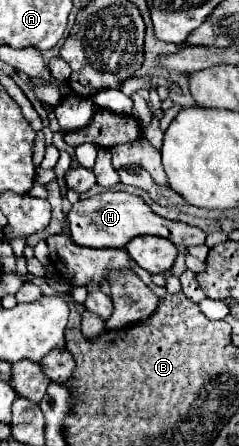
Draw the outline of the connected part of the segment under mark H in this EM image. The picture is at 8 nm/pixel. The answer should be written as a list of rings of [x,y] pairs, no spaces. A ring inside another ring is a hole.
[[[103,192],[93,198],[79,200],[77,204],[73,204],[73,208],[67,214],[67,226],[69,226],[73,242],[77,242],[79,246],[89,246],[89,248],[125,248],[125,244],[131,238],[145,236],[145,234],[167,238],[177,248],[197,246],[197,244],[203,244],[207,238],[207,234],[201,228],[189,226],[185,222],[167,220],[155,214],[141,196],[127,194],[127,192]]]

